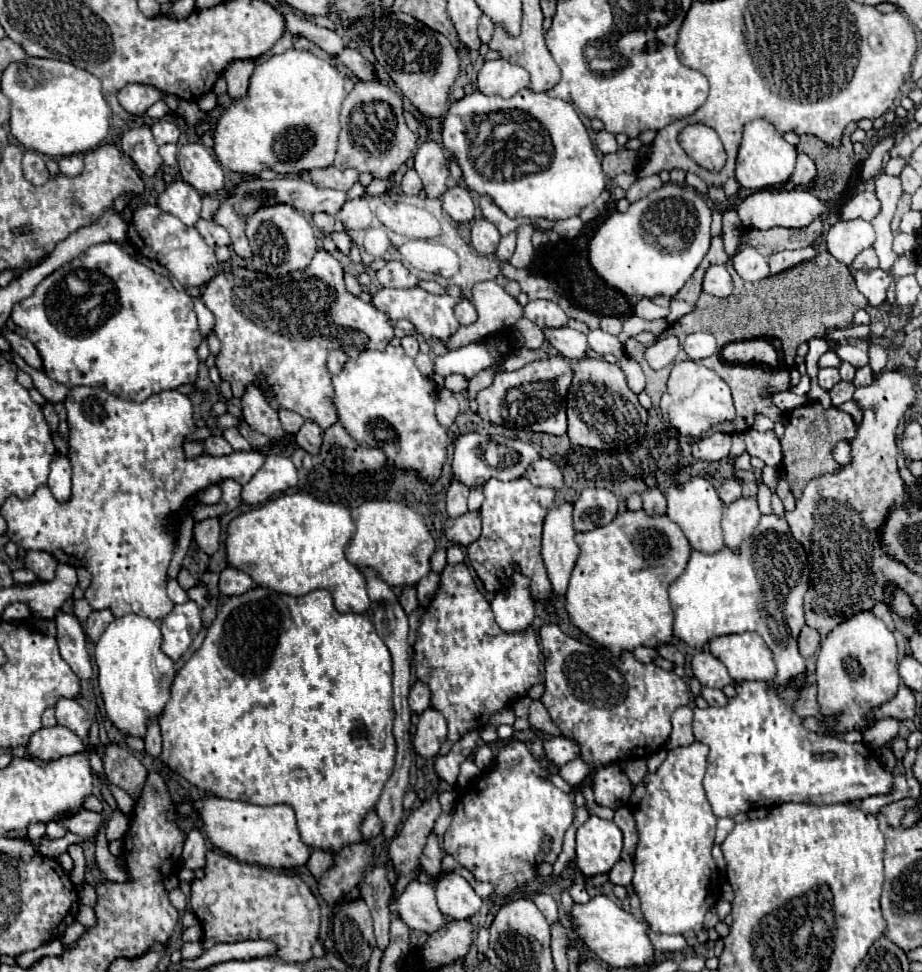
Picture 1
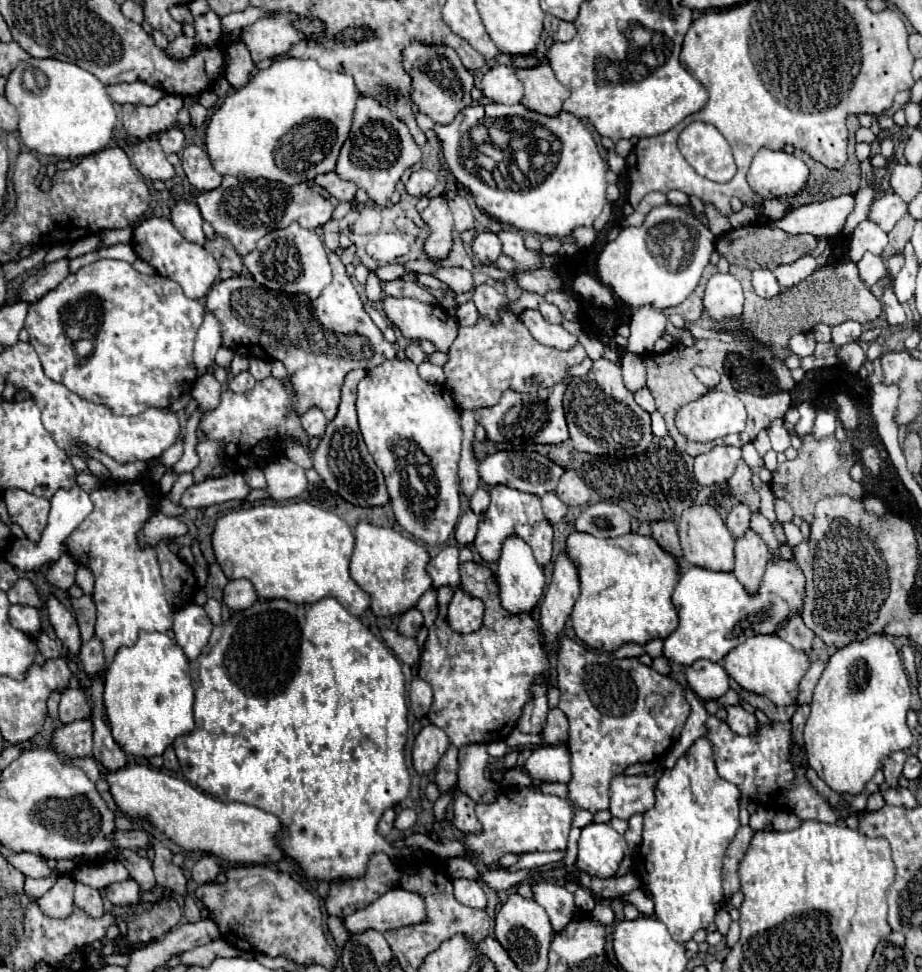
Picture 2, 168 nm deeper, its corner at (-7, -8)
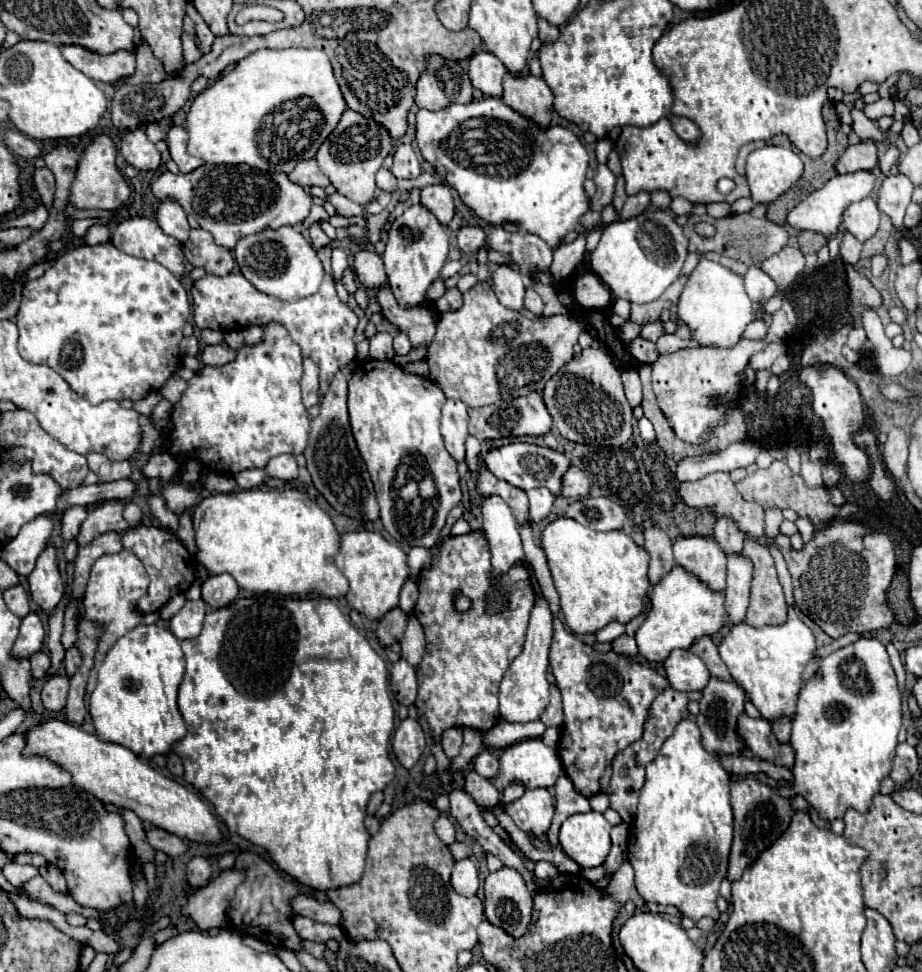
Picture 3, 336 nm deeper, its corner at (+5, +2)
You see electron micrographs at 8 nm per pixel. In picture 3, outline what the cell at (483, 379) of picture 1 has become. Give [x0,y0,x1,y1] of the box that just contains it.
[441,398,469,460]

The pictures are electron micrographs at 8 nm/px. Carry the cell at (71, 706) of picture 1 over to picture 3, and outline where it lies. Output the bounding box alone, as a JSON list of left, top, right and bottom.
[41,676,69,712]

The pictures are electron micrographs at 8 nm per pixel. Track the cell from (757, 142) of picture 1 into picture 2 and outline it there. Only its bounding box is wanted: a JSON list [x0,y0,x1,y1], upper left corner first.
[747,148,809,198]

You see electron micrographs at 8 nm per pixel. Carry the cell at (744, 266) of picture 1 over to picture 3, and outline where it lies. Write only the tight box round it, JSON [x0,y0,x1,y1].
[743,266,779,312]

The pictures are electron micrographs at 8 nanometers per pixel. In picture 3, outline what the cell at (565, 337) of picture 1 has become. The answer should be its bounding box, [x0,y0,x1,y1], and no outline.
[491,264,525,310]

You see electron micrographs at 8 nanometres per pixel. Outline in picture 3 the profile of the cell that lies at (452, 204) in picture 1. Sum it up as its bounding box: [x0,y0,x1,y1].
[421,184,455,224]

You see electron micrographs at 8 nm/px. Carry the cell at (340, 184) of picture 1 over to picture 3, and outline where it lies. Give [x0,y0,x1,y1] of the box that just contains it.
[289,158,329,188]

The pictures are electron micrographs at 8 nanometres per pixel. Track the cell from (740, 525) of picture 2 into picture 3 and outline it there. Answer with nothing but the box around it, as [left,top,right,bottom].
[715,518,745,556]

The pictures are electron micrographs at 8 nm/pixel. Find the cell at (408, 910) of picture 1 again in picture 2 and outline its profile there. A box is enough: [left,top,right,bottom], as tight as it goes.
[345,888,427,934]

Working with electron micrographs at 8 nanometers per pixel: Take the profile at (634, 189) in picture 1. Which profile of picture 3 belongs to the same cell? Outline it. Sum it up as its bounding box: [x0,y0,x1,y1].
[621,192,649,220]

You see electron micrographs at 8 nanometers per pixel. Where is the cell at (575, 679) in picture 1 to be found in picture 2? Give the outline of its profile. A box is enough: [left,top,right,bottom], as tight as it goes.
[557,636,691,814]

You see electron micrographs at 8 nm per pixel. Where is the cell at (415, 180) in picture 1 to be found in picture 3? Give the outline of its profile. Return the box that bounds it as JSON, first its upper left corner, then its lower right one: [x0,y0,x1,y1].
[391,144,421,178]

